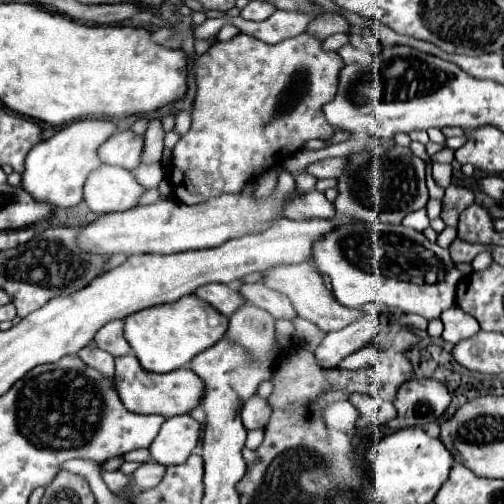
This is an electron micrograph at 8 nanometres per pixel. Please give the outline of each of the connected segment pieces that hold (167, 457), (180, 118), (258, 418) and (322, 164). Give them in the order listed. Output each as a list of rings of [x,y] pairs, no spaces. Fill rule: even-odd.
[[[190,415],[170,417],[162,423],[158,437],[152,441],[150,455],[156,463],[162,465],[180,465],[188,459],[192,449],[198,443],[200,425]]]
[[[178,113],[176,115],[176,123],[174,123],[174,131],[178,133],[178,135],[186,135],[188,133],[188,129],[190,129],[190,113]]]
[[[254,393],[250,399],[246,399],[242,403],[240,417],[242,417],[242,423],[246,429],[258,429],[258,427],[264,429],[270,413],[272,413],[272,409],[270,409],[268,401],[262,399],[258,393]]]
[[[328,157],[322,161],[316,161],[312,165],[306,167],[306,173],[314,175],[316,179],[324,179],[324,177],[340,177],[346,171],[348,165],[348,157]]]

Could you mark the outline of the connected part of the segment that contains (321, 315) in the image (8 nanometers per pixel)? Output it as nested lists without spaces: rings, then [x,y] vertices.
[[[310,263],[274,265],[274,267],[268,267],[262,275],[264,275],[262,277],[262,283],[266,287],[270,287],[272,291],[278,291],[282,295],[286,295],[292,301],[292,305],[298,311],[298,315],[304,317],[304,319],[308,319],[308,321],[312,321],[324,333],[340,331],[342,327],[350,325],[354,319],[358,319],[358,315],[362,315],[360,309],[348,309],[348,307],[340,305],[338,301],[334,301],[332,293],[326,289],[326,285],[322,281],[322,275],[318,271],[314,271]]]

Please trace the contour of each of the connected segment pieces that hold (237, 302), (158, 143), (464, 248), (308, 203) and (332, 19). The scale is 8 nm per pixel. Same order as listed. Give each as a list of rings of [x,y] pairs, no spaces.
[[[210,283],[206,287],[198,287],[196,295],[200,295],[200,299],[208,301],[212,307],[216,307],[226,317],[230,317],[236,309],[246,305],[246,299],[242,297],[242,293],[224,283]]]
[[[152,119],[150,127],[144,135],[144,149],[142,149],[140,163],[146,163],[146,165],[148,163],[158,163],[160,157],[162,157],[162,149],[164,149],[162,141],[164,141],[164,131],[160,127],[160,121]]]
[[[456,239],[452,245],[450,245],[450,255],[456,263],[464,261],[464,263],[470,263],[480,251],[484,251],[486,245],[470,245],[470,243],[462,243],[460,239]]]
[[[310,191],[306,195],[294,197],[292,203],[286,205],[284,215],[288,219],[294,219],[294,221],[302,221],[302,219],[334,219],[336,211],[334,211],[334,203],[330,203],[324,197],[324,193]]]
[[[322,15],[322,17],[316,17],[306,31],[312,33],[312,35],[318,35],[320,39],[326,39],[328,35],[338,33],[338,31],[348,33],[348,29],[350,29],[348,25],[350,23],[342,15]]]

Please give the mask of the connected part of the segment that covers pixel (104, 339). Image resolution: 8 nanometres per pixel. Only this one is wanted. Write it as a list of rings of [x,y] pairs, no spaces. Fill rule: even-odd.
[[[114,319],[110,323],[106,323],[94,337],[96,345],[104,351],[108,351],[110,355],[114,357],[122,357],[122,355],[128,355],[130,353],[130,345],[128,341],[124,339],[122,335],[122,325],[124,321],[122,319]]]

